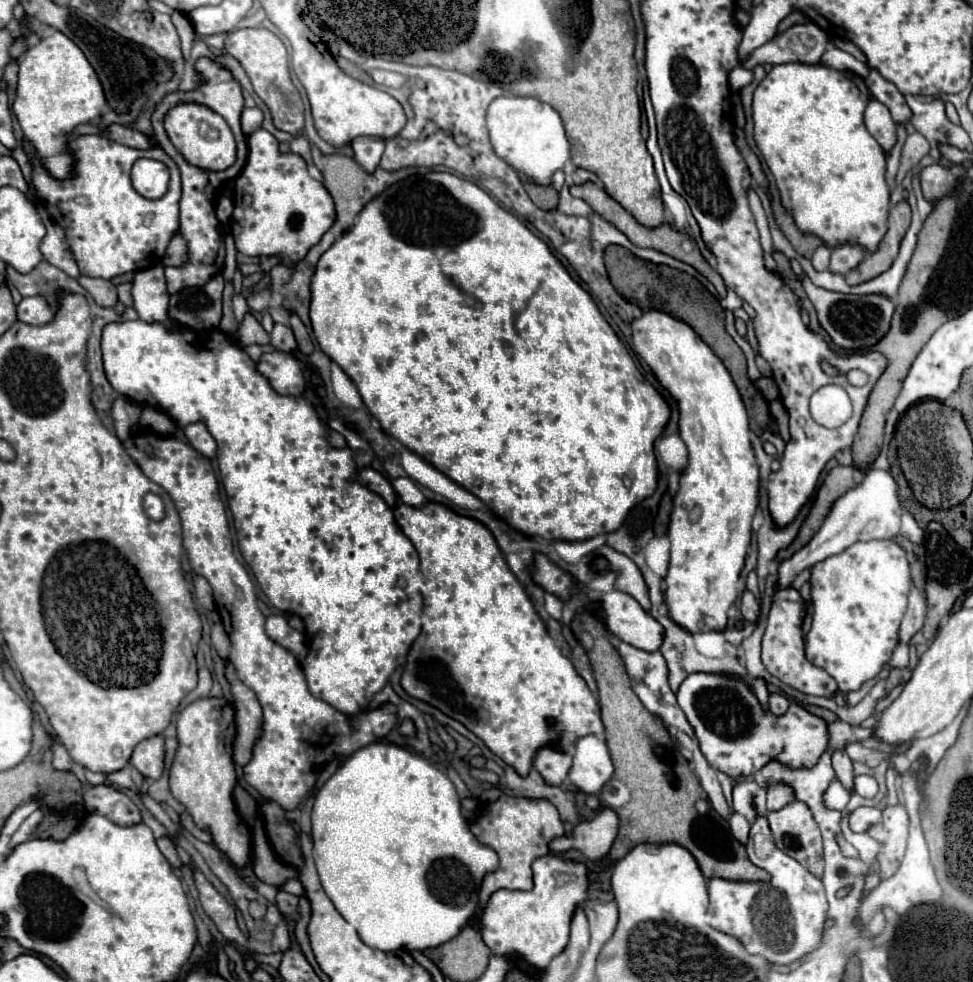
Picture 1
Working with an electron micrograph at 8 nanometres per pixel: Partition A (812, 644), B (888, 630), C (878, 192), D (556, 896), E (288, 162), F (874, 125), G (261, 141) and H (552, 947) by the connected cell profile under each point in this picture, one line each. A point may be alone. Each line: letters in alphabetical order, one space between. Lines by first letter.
A B
C
D H
E G
F

